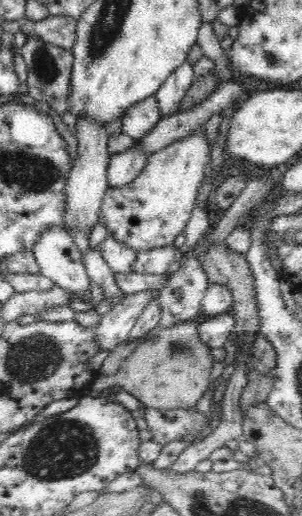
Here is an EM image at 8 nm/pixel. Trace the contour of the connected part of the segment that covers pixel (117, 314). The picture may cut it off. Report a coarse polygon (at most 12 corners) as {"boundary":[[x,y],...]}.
{"boundary":[[159,290],[125,294],[95,328],[99,351],[128,341]]}

